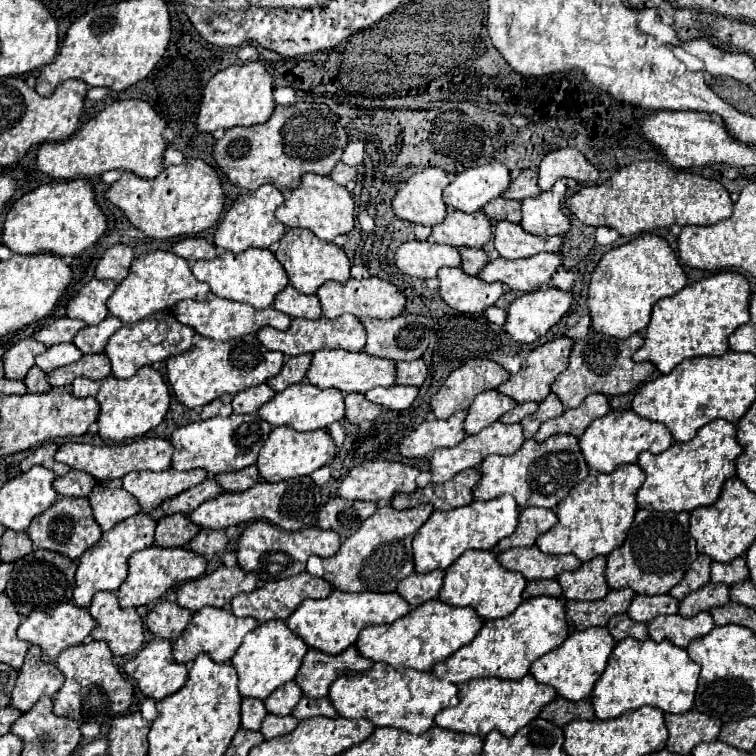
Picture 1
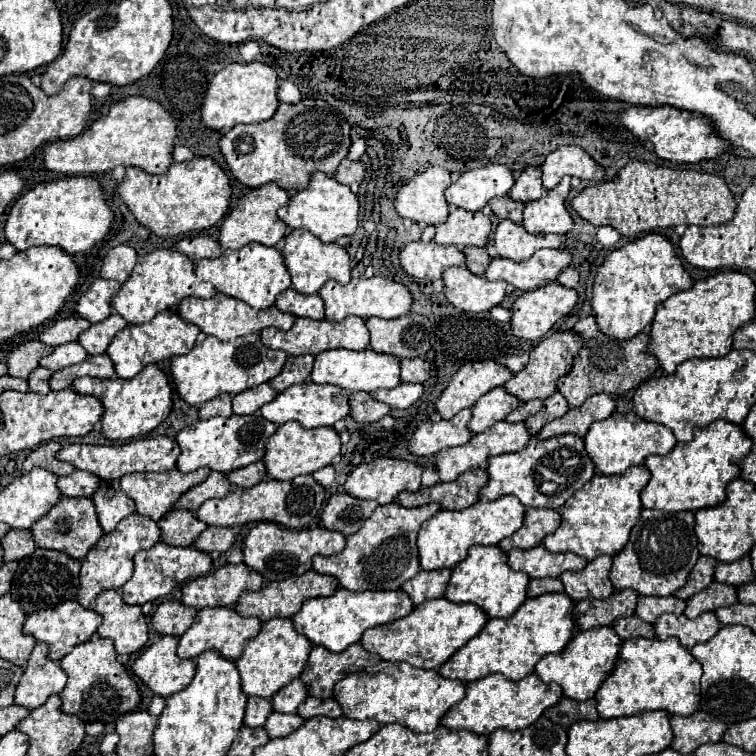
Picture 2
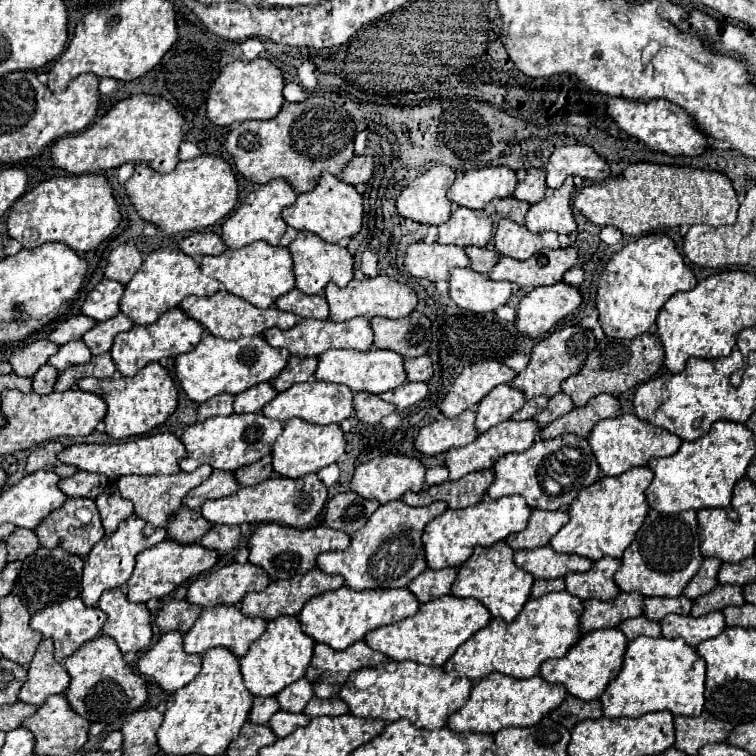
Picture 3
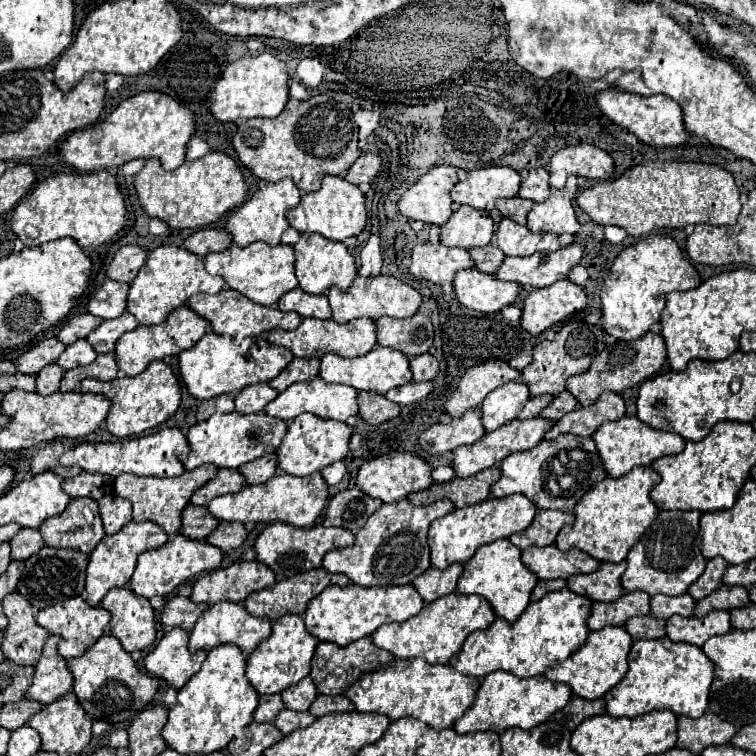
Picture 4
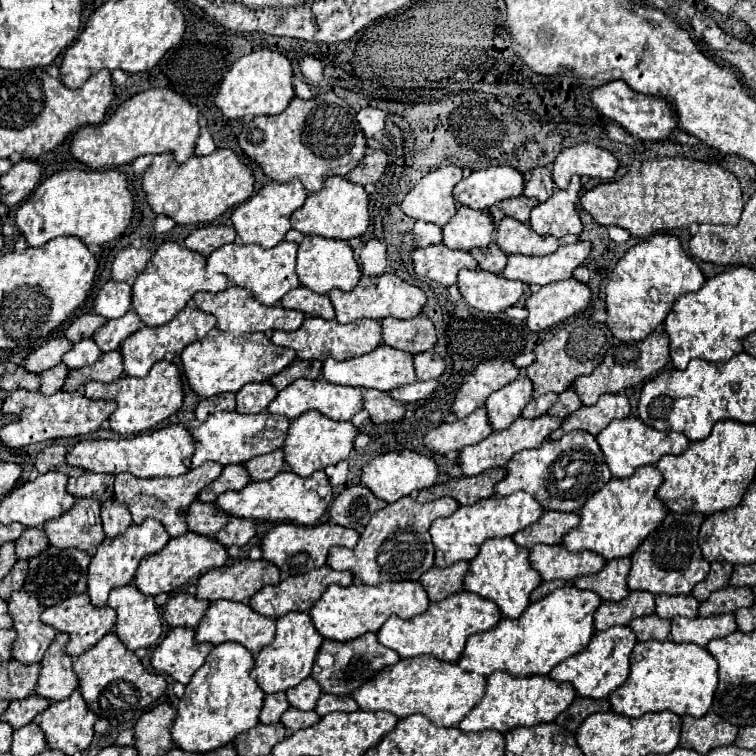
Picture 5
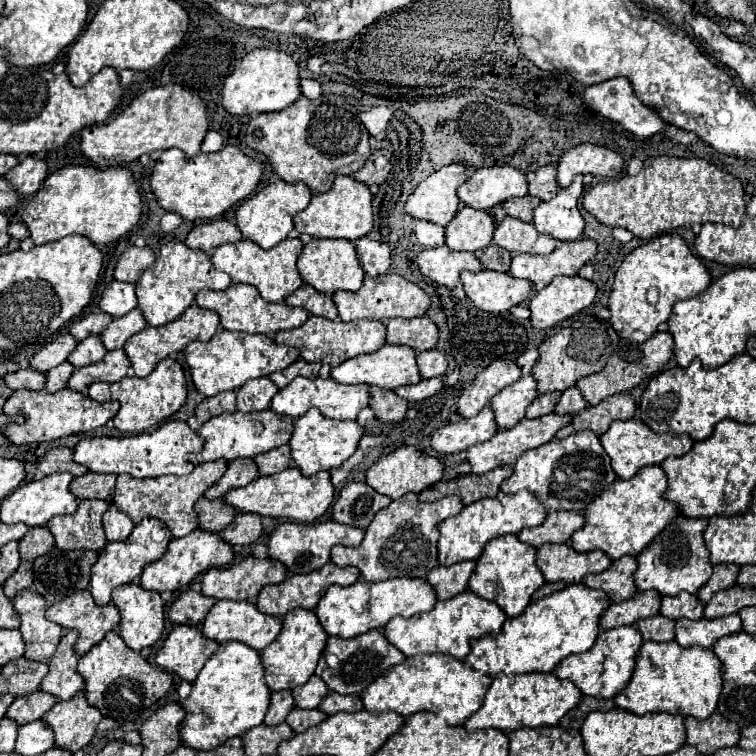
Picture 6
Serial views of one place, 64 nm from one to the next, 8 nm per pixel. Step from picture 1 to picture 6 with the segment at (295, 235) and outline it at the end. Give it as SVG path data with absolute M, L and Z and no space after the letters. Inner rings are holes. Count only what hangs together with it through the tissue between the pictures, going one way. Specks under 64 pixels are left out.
M312 240L304 244L298 256L298 270L302 280L322 294L334 294L336 290L356 292L364 282L364 270L360 268L356 248L350 240Z

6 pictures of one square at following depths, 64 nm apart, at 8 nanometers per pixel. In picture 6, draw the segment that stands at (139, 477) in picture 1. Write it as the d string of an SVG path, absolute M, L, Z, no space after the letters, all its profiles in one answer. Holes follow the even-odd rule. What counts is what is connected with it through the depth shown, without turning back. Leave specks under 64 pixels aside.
M214 460L204 462L194 468L188 476L160 476L160 478L134 478L130 474L120 474L116 480L116 494L112 504L126 512L134 524L140 524L144 516L160 518L172 532L172 536L186 536L192 530L198 528L198 516L194 510L196 500L204 496L204 492L220 480L220 476L226 472L226 460Z

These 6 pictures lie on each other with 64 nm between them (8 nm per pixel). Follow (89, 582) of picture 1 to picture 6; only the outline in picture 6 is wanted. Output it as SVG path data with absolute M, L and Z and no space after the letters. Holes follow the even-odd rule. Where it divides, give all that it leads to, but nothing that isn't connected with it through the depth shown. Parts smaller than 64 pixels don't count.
M144 518L138 526L134 526L132 534L128 536L126 542L112 542L112 544L106 544L106 548L100 552L100 558L98 562L92 566L92 580L90 580L90 592L96 600L98 606L104 606L110 602L112 598L112 590L120 584L128 584L128 582L134 582L144 566L160 560L168 548L172 540L172 534L168 532L168 526L162 522L162 520L156 520L156 518Z

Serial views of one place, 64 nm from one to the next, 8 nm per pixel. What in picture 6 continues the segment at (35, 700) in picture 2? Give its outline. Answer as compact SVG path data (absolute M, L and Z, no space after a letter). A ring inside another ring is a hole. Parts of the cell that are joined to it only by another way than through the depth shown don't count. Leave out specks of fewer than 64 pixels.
M70 630L66 636L62 636L56 654L48 660L50 672L40 684L40 690L54 694L60 700L70 700L84 688L84 678L80 676L80 672L76 672L76 664L80 658L76 656L74 642L76 632Z

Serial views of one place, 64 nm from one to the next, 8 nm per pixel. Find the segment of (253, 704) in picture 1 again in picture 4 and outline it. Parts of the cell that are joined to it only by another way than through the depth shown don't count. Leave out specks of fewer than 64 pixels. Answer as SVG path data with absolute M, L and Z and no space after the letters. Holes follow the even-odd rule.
M270 694L270 696L260 696L260 704L254 712L256 722L274 722L278 712L284 710L284 702L280 694Z

